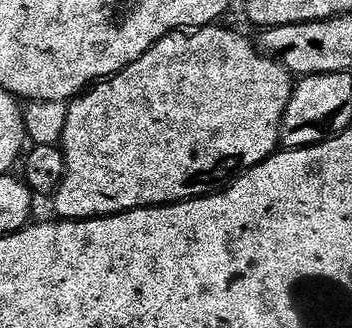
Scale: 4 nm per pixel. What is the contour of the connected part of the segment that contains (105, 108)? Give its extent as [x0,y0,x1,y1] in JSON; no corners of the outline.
[53,26,293,220]

